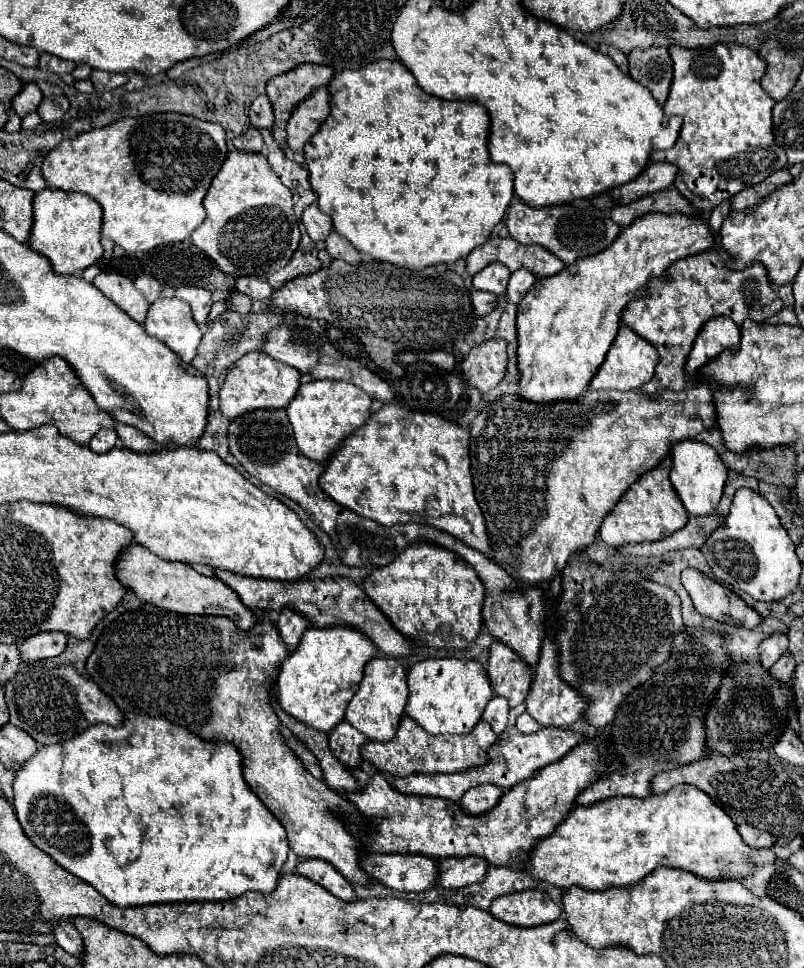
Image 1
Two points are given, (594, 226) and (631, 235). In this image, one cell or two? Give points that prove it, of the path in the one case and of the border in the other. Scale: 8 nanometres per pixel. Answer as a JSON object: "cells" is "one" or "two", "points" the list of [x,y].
{"cells":"two","points":[[565,265],[573,264],[580,258],[599,254],[608,246],[611,246],[612,242],[615,242],[615,239],[621,232],[621,228]]}

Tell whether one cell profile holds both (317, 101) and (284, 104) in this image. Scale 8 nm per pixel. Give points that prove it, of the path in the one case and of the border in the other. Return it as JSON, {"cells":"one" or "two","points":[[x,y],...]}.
{"cells":"two","points":[[287,150],[286,128],[295,107],[302,100],[307,99],[314,90],[328,86]]}

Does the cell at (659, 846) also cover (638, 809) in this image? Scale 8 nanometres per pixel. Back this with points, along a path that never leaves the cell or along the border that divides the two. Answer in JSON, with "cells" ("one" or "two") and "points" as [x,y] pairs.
{"cells":"one","points":[[650,825]]}

